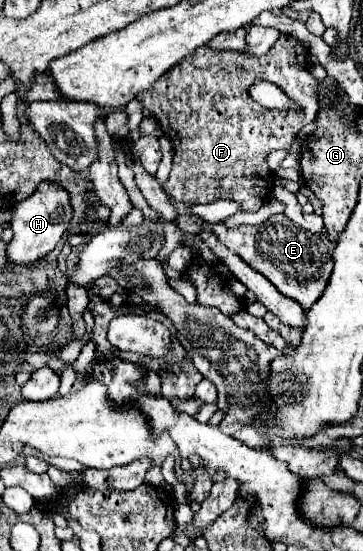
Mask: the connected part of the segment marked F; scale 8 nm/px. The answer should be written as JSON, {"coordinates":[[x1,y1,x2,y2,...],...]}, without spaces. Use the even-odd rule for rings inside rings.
{"coordinates":[[282,36,268,54,264,56,246,56,244,52,234,50,214,50,210,46,198,48,190,60,182,60,176,64,154,88,140,92,136,98,142,102,144,108,152,112,152,116,160,122,164,134,172,140,174,146,174,162,168,182,164,190,176,200,198,200,198,202,214,202,220,198,234,200,242,204,244,210,254,212,268,200,272,188,272,172,266,166,266,156,272,150,288,148,296,136,296,132,314,122,318,114,318,100,316,100,318,80,308,72,308,52,294,40,292,36],[254,80,270,80,278,84,292,100,302,106,302,112,296,110,268,110,256,104,248,96,248,88]]}

